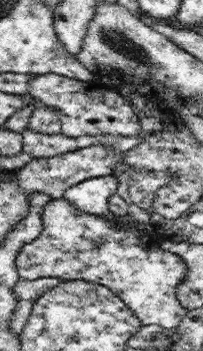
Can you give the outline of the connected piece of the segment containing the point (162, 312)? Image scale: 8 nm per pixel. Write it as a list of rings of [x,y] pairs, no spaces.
[[[62,197],[52,199],[42,212],[42,232],[32,242],[25,244],[16,257],[20,279],[36,280],[44,277],[56,277],[64,280],[86,280],[107,286],[117,294],[126,306],[142,321],[143,325],[158,325],[165,329],[177,327],[187,313],[177,297],[177,286],[185,277],[187,264],[173,252],[160,246],[161,238],[142,231],[134,231],[125,225],[116,227],[107,218],[83,212],[72,202]]]

